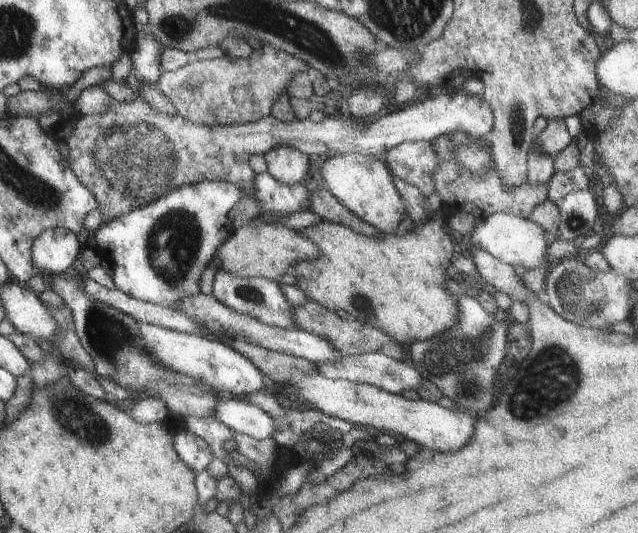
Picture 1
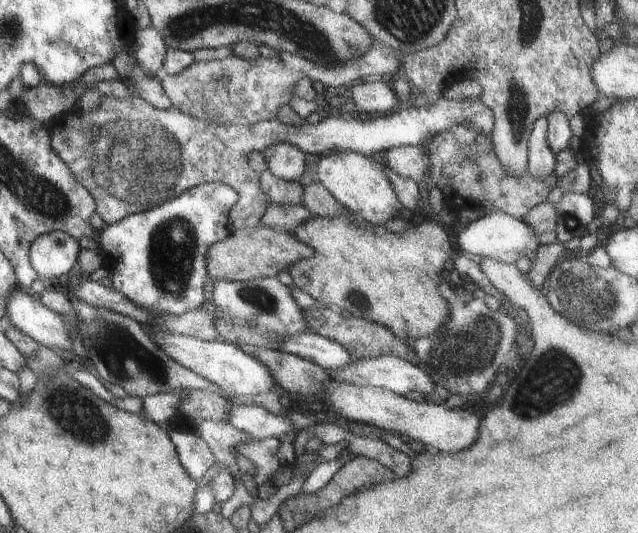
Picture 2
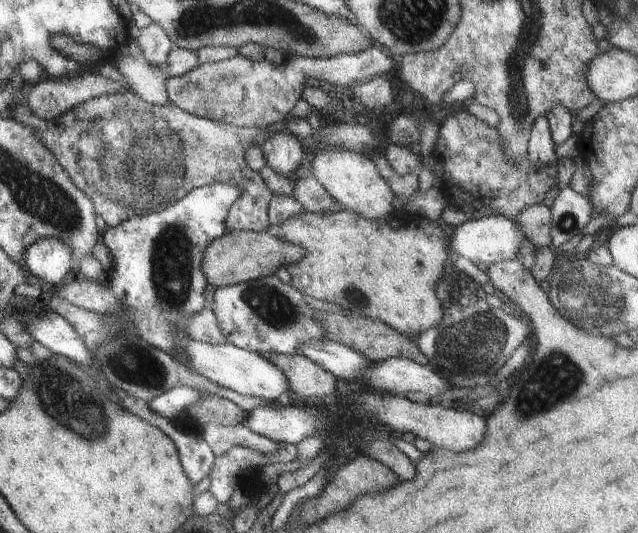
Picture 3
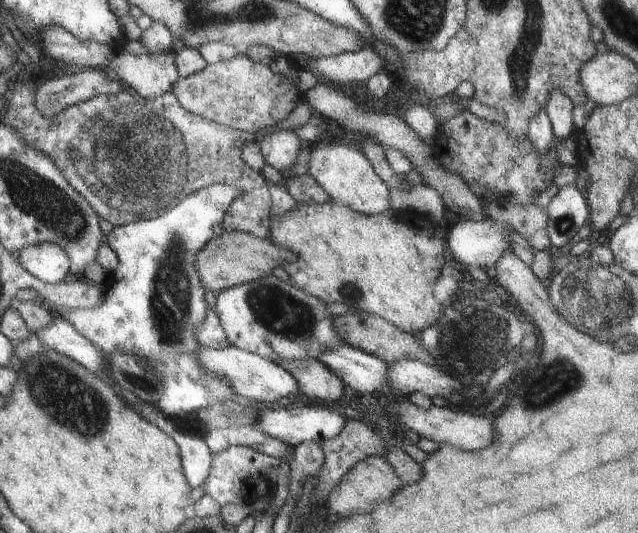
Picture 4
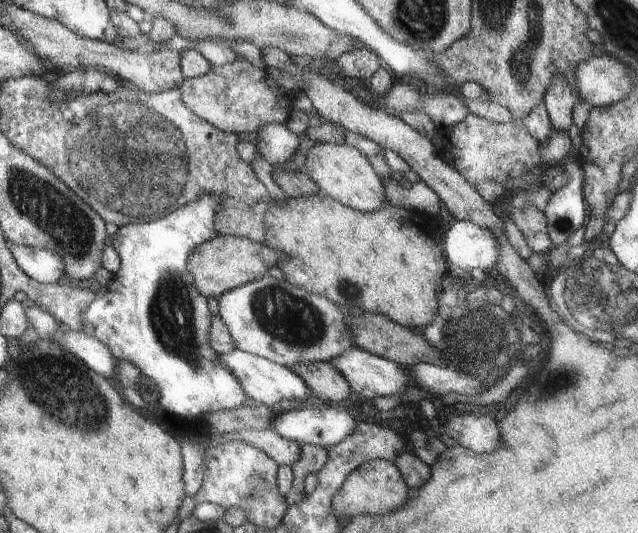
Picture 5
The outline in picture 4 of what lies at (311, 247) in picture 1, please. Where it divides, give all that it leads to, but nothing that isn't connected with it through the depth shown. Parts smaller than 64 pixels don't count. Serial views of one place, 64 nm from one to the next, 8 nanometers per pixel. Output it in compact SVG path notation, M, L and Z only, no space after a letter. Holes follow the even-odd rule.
M225 232L223 236L211 240L205 248L199 250L199 254L195 256L195 270L201 276L203 288L207 292L213 292L215 296L219 296L225 290L273 276L275 268L279 268L283 264L293 264L295 260L297 260L295 252L277 246L269 238L261 240L247 232Z

